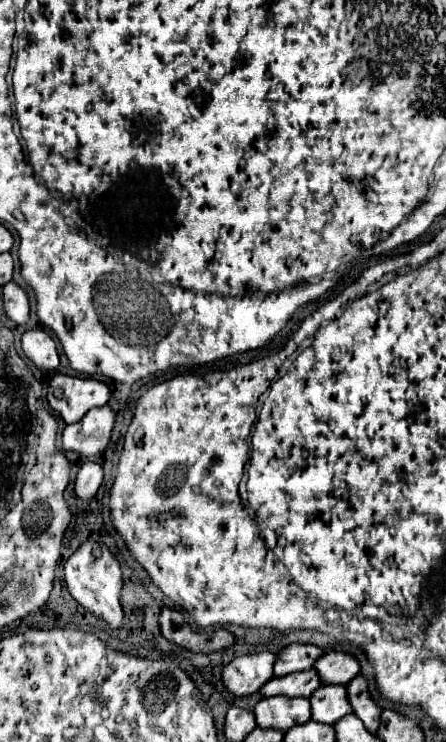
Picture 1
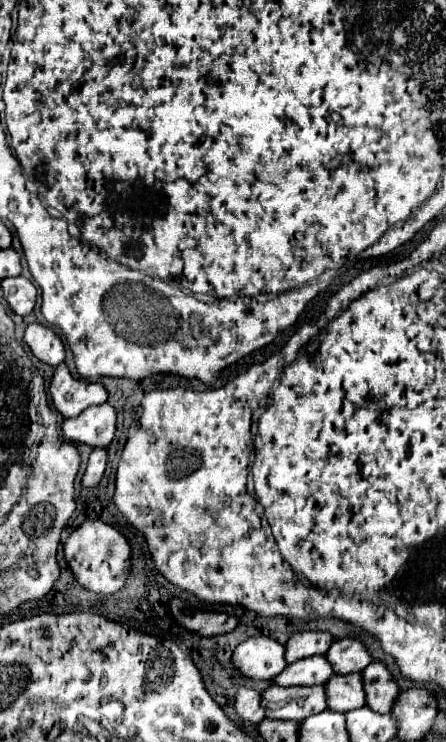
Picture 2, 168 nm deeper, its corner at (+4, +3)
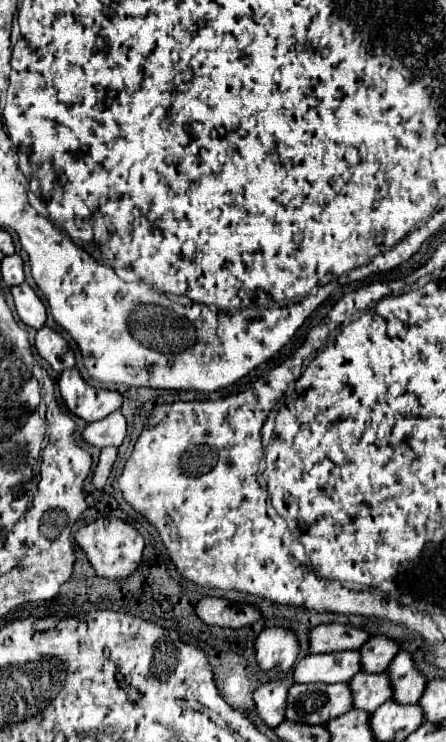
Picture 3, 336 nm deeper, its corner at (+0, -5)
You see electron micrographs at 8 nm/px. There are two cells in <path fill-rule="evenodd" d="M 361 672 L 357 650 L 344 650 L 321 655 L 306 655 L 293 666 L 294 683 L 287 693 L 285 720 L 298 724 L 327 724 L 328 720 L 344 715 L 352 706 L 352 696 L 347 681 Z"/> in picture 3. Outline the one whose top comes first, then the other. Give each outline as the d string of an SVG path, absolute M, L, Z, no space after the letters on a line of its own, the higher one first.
M344 650L321 655L306 655L293 666L294 683L339 684L347 683L361 672L357 650Z
M292 683L287 693L285 720L298 724L327 724L352 708L348 683Z

